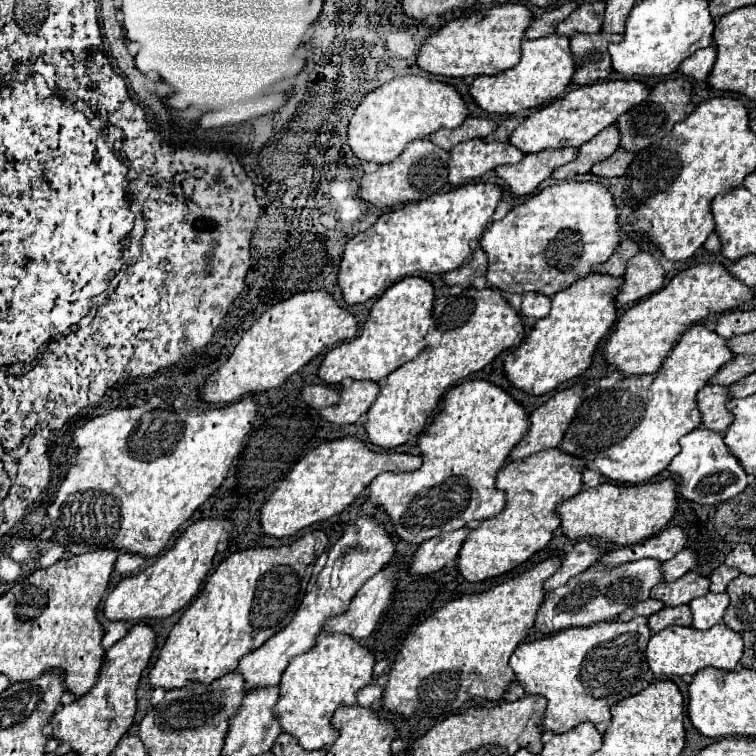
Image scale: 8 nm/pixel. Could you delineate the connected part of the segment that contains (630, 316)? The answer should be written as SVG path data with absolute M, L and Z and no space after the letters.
M696 265L678 273L664 289L642 299L630 307L616 323L614 333L604 345L606 363L614 365L624 375L650 375L656 373L662 361L672 351L680 335L694 323L714 313L724 313L740 307L754 297L752 289L732 277L722 265Z

